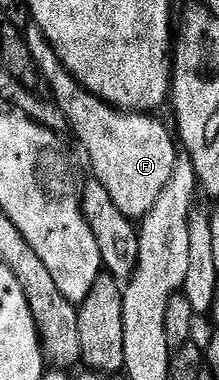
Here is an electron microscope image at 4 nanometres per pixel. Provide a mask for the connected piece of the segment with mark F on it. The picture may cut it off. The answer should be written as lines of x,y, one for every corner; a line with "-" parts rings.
34,22
28,23
25,29
29,54
33,54
33,62
39,67
42,83
47,83
50,99
55,101
61,110
65,110
65,118
69,125
70,135
79,139
87,160
91,163
94,179
109,190
109,198
113,198
117,210
133,221
142,221
149,210
153,210
153,202
161,196
165,182
175,169
177,159
177,140
172,129
158,120
158,115
141,112
124,111
94,96
57,58
57,50
49,42
49,38

